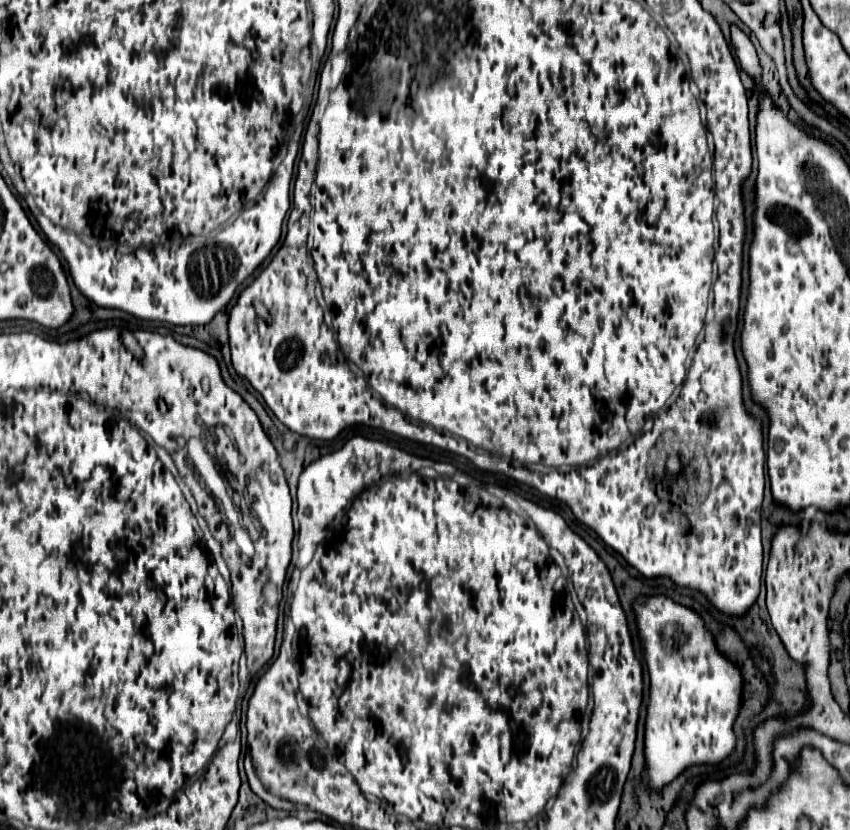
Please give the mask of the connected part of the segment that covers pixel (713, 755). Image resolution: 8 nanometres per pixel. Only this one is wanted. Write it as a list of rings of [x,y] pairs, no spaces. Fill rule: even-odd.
[[[666,596],[640,598],[634,608],[650,672],[650,704],[646,716],[648,770],[644,772],[644,780],[652,790],[660,792],[684,768],[692,764],[716,764],[734,750],[736,736],[732,732],[732,724],[740,706],[742,672],[734,662],[730,662],[726,656],[722,656],[716,650],[712,634],[704,628],[702,618],[690,608],[676,604]]]

